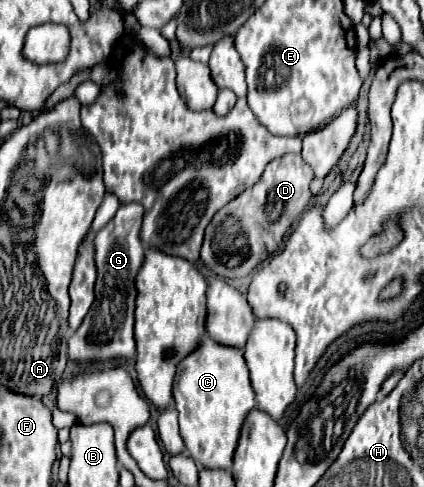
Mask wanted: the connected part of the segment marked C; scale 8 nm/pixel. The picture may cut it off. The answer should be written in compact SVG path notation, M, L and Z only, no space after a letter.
M205 336L203 344L179 366L179 380L175 380L175 408L179 412L179 426L187 452L197 464L203 468L229 470L241 426L255 408L255 392L249 382L243 350L219 348L219 344L211 344Z

